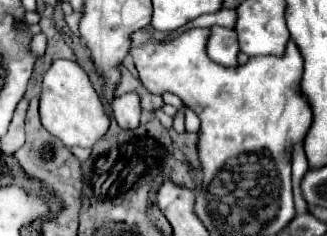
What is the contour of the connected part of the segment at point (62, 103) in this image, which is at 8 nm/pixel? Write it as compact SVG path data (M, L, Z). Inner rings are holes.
M55 60L45 72L39 96L39 116L43 128L69 148L91 148L93 142L97 142L109 128L109 118L105 114L103 100L93 90L91 80L83 72L83 68L73 60Z

